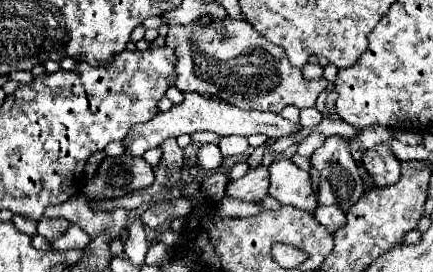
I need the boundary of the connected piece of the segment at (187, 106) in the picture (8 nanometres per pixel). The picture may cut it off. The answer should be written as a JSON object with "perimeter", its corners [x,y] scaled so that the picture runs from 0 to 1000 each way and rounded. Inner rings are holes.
{"perimeter":[[[427,335],[423,371],[413,386],[400,386],[381,415],[363,415],[339,452],[307,460],[303,482],[293,489],[293,504],[284,511],[284,526],[289,526],[293,570],[330,570],[339,548],[367,540],[386,504],[413,504],[413,496],[450,489],[450,482],[497,482],[501,496],[561,496],[561,504],[575,504],[589,489],[607,489],[617,504],[654,504],[654,496],[681,489],[686,474],[691,474],[686,452],[667,452],[644,415],[552,401],[552,393],[538,393],[520,371],[492,371],[478,349],[455,349],[455,342]]]}

